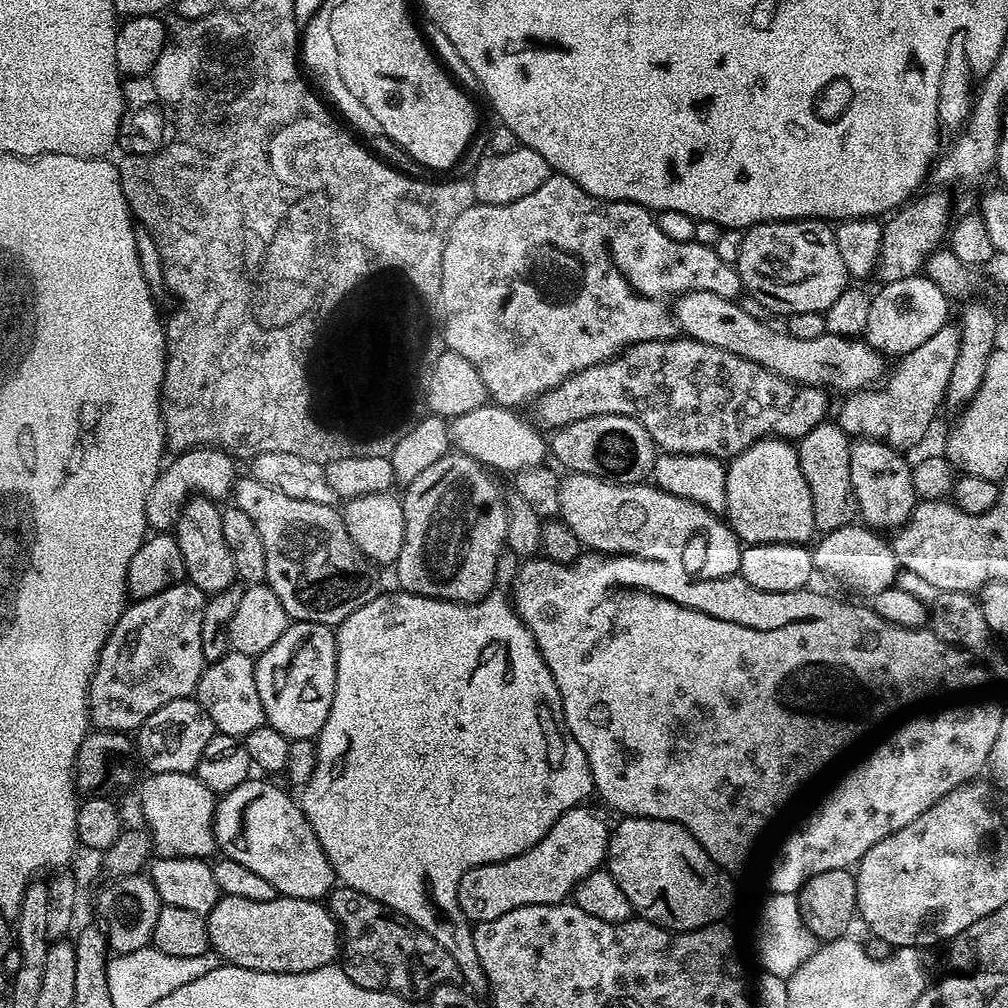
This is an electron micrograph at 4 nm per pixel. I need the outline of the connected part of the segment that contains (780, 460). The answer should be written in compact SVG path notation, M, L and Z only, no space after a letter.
M783 438L755 440L750 447L731 457L726 464L726 523L745 545L749 544L802 544L817 535L814 522L814 504L810 502L810 486L802 478L795 447Z

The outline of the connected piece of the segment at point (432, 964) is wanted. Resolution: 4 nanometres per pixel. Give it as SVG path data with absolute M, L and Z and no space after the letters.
M336 886L326 897L326 907L340 925L342 948L346 953L343 957L345 960L342 960L344 972L354 982L358 982L358 986L366 990L393 992L399 996L407 996L409 1000L419 1001L422 994L431 992L439 984L451 984L460 980L460 968L454 958L450 958L450 954L446 954L446 950L442 950L442 946L438 946L438 942L434 942L434 938L426 934L426 930L414 926L406 917L386 908L382 902L353 888Z

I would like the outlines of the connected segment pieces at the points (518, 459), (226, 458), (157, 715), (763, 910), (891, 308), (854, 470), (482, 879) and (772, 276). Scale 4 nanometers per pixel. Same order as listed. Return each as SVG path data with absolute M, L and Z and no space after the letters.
M489 402L478 406L478 410L469 410L467 414L451 417L448 425L451 447L497 473L519 474L526 468L539 468L549 455L549 445L545 437L543 440L539 432L532 425L527 424L519 416L520 414L519 411L506 408L503 404Z
M192 448L172 459L161 469L147 496L147 522L149 529L156 532L168 532L175 527L181 510L192 495L222 500L222 497L231 495L238 479L235 459L219 448Z
M195 698L175 700L166 702L162 710L154 710L154 714L146 718L144 725L135 733L134 748L138 753L139 763L143 767L145 764L149 773L195 773L198 758L202 758L202 750L206 750L206 742L210 742L210 738L215 735L215 726Z
M786 892L765 895L765 900L756 908L752 916L752 925L748 928L748 936L752 939L752 952L761 969L775 976L785 978L794 974L810 954L814 954L818 941L814 933L802 922L800 902L795 895Z
M917 274L912 277L903 277L900 281L890 281L873 295L872 305L870 306L870 319L866 321L866 330L863 339L868 341L871 348L877 348L888 358L899 358L905 356L910 350L915 350L917 346L922 346L922 342L927 342L933 334L938 334L942 326L949 323L948 307L950 301L934 282L930 282L928 277L923 274Z
M857 439L850 450L850 486L858 505L858 516L873 530L895 530L908 520L918 497L912 481L912 464L882 440Z
M588 806L566 810L550 826L550 830L530 850L502 862L483 864L466 870L458 882L458 902L469 921L502 918L518 906L563 904L571 897L582 878L597 871L608 855L610 824Z
M771 220L769 224L755 224L752 228L747 229L743 235L744 241L741 244L740 253L734 265L736 273L740 276L743 291L745 293L749 292L762 307L769 308L772 312L781 312L781 317L787 318L794 314L803 314L806 311L823 313L838 299L838 294L842 294L842 290L849 287L850 277L846 270L846 262L842 262L842 254L838 250L836 233L831 223L823 220Z

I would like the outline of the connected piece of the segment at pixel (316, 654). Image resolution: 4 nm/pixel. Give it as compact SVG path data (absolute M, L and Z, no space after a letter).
M298 620L288 628L268 650L255 657L254 682L258 682L258 698L262 698L262 710L267 727L278 730L288 741L315 741L330 714L334 702L334 678L336 677L336 633L329 625Z

